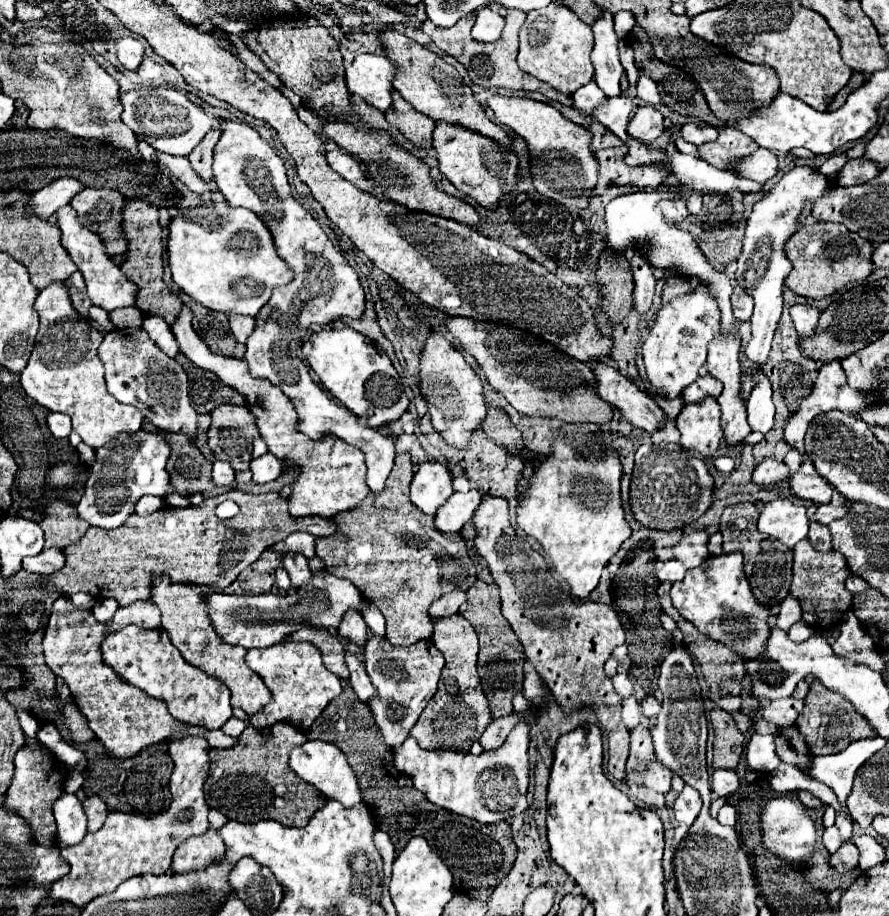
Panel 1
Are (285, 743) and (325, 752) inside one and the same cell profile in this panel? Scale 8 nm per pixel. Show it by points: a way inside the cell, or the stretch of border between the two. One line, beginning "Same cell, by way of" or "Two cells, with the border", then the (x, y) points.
Two cells, with the border (308, 740), (304, 745), (291, 751), (289, 765), (301, 779), (314, 785), (328, 800)

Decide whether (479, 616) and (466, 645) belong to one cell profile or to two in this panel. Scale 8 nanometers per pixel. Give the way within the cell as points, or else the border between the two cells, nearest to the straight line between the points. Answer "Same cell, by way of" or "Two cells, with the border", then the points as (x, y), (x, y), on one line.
Two cells, with the border (458, 613), (461, 617), (471, 622), (473, 629), (475, 629), (478, 635), (480, 647), (478, 652), (478, 674), (483, 693), (489, 702), (492, 719)

